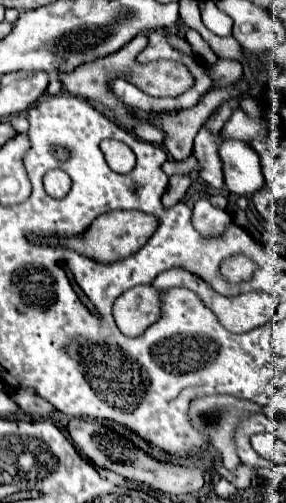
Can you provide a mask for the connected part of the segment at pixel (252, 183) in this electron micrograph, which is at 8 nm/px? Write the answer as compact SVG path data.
M225 140L219 146L219 158L223 164L223 182L231 194L245 196L257 192L263 182L261 160L255 150L237 140Z

